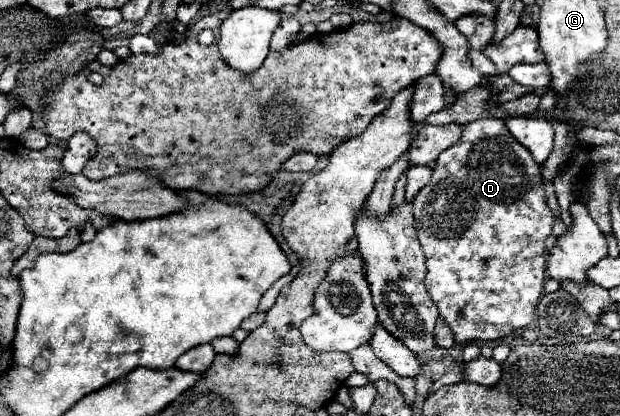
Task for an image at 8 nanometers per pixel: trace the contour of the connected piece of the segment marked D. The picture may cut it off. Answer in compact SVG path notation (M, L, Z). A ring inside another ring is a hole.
M478 119L466 123L462 139L442 151L436 159L432 181L412 203L418 241L428 265L424 285L440 315L450 325L458 345L466 345L468 341L498 341L514 331L528 329L534 319L546 277L544 241L554 225L540 173L540 165L510 135L502 119Z

